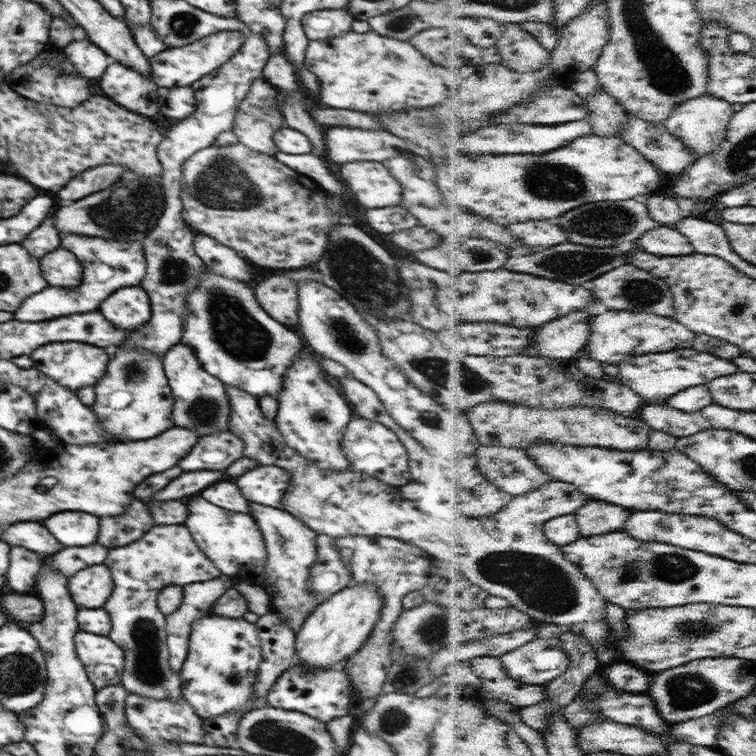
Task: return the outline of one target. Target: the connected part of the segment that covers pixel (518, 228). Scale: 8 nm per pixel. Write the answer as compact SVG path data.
M527 221L506 227L530 248L551 248L569 241L568 232L557 221Z

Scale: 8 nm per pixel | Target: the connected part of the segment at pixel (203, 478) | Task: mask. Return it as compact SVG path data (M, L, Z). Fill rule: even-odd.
M212 470L184 472L184 474L180 474L180 478L172 480L162 490L162 494L156 492L150 500L178 500L178 498L184 498L184 496L196 494L196 492L208 488L210 484L214 484L214 482L218 482L222 478L224 478L224 472L222 470L218 470L218 472L212 472Z

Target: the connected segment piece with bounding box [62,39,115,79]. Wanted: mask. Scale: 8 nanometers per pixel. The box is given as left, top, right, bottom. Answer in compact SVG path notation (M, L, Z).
M76 39L62 48L81 76L99 78L115 60L88 39Z

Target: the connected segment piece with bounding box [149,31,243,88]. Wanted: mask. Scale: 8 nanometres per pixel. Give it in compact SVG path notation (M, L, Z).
M222 31L207 37L196 39L190 46L167 48L164 52L149 58L152 68L152 80L156 78L158 86L190 86L192 82L200 80L208 72L216 70L220 64L225 63L241 46L243 36L240 32Z

